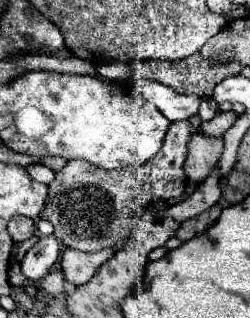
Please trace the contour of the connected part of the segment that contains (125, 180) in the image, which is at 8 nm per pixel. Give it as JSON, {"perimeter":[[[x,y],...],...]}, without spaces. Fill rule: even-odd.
{"perimeter":[[[191,116],[191,122],[171,122],[171,128],[165,134],[163,148],[143,166],[103,170],[93,168],[93,164],[87,164],[85,160],[67,162],[55,174],[55,180],[49,184],[49,196],[41,212],[41,218],[53,224],[55,238],[59,238],[67,248],[75,248],[81,252],[97,252],[101,248],[109,248],[117,240],[121,244],[127,238],[125,222],[141,214],[145,210],[145,204],[155,198],[169,200],[181,196],[185,192],[187,182],[187,176],[183,172],[187,144],[197,132],[197,126],[201,124],[197,116]],[[99,190],[103,190],[105,194],[99,194]]]}

